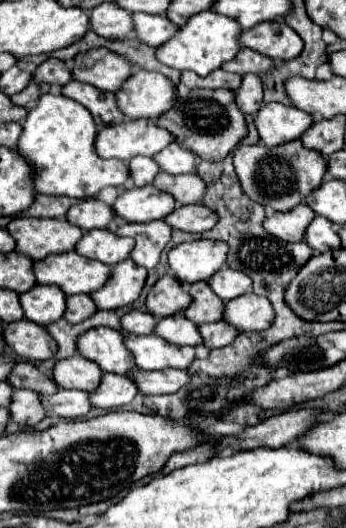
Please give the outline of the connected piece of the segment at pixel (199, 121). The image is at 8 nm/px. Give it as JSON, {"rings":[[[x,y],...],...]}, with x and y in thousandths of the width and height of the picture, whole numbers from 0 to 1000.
{"rings":[[[552,170],[546,186],[512,186],[494,208],[460,220],[454,239],[488,246],[506,258],[506,269],[535,284],[552,284],[581,303],[633,307],[645,303],[708,258],[714,235],[708,220],[679,197],[673,174],[656,170]]]}

